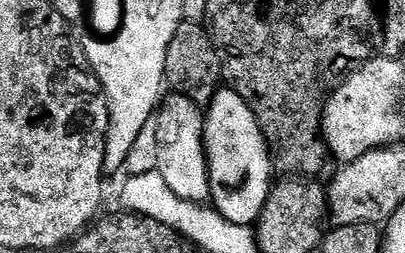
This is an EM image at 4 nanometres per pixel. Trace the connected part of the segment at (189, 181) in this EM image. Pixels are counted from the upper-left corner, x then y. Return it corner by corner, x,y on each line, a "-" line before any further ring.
168,94
161,99
154,116
158,142
156,171
166,178
166,186
186,202
207,205
211,201
208,155
204,153
204,117
201,105
190,98

